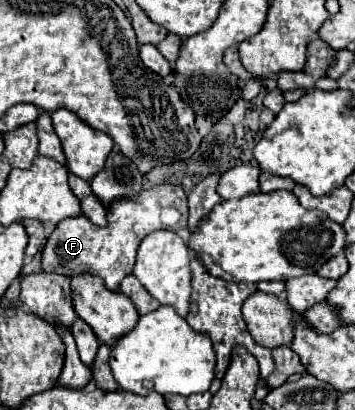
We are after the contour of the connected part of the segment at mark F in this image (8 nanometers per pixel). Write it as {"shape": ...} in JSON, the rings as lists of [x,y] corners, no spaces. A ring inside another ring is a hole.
{"shape":[[[69,174],[69,186],[73,194],[81,200],[83,214],[75,218],[67,218],[57,224],[53,234],[47,238],[45,248],[41,250],[41,270],[61,276],[79,276],[79,274],[95,274],[103,278],[109,290],[119,290],[119,282],[133,272],[135,252],[141,240],[155,230],[183,230],[187,228],[187,196],[181,186],[163,184],[157,188],[149,188],[141,192],[135,200],[115,200],[107,208],[97,200],[91,192],[89,182],[83,182],[79,176]],[[107,212],[107,220],[105,220]],[[173,214],[173,216],[165,216]],[[105,226],[105,228],[99,228]]]}

